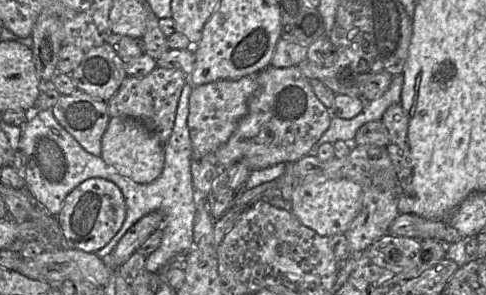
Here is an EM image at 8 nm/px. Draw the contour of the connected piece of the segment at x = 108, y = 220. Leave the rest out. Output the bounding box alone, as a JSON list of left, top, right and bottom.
[57,178,126,253]

